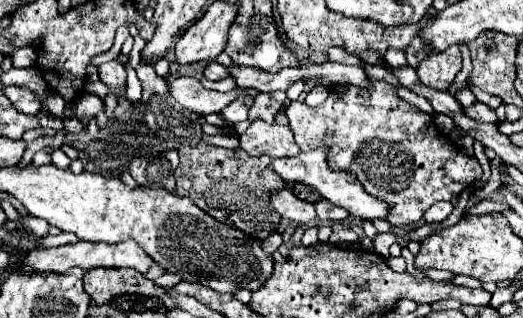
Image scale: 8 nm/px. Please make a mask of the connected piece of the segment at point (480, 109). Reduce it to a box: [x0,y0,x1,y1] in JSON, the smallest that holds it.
[464,102,498,124]

